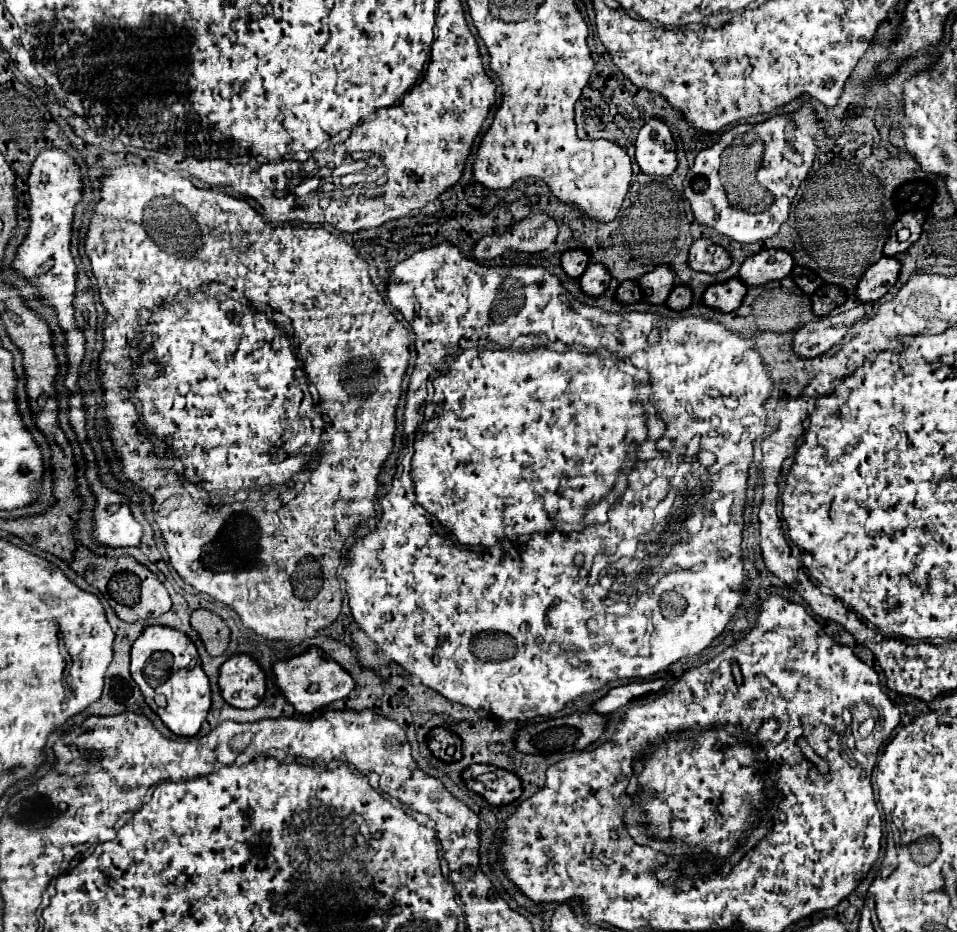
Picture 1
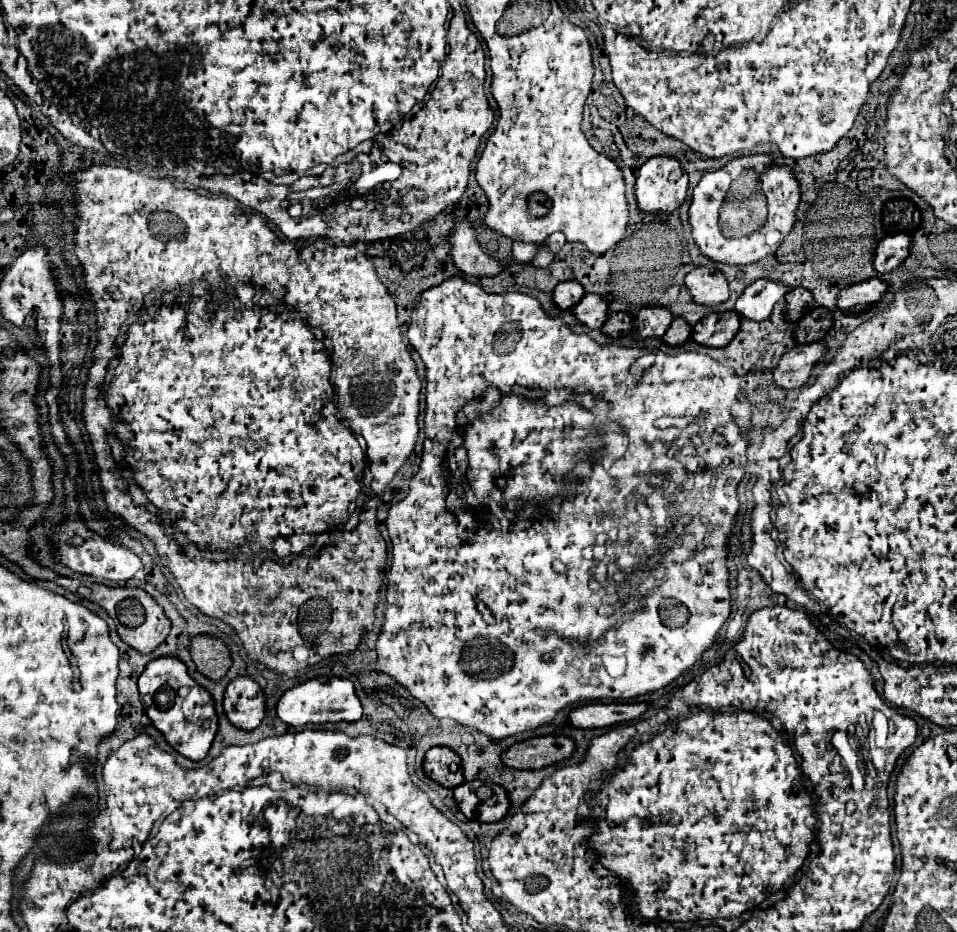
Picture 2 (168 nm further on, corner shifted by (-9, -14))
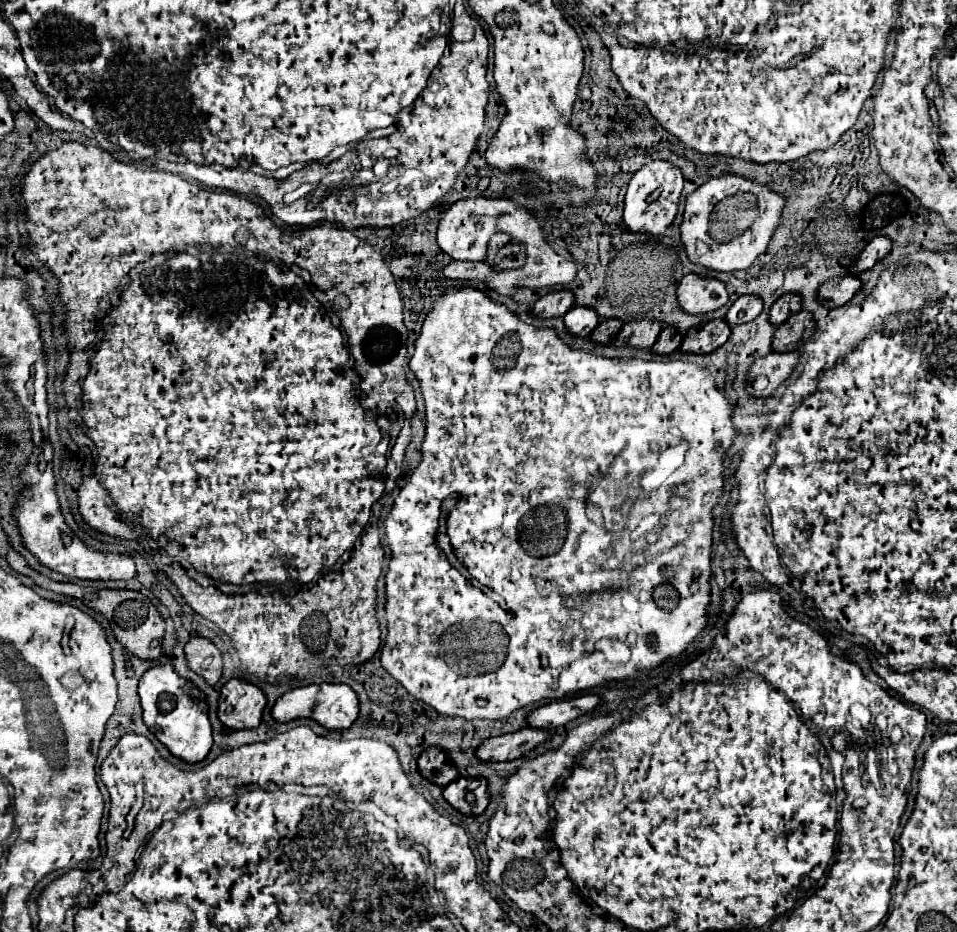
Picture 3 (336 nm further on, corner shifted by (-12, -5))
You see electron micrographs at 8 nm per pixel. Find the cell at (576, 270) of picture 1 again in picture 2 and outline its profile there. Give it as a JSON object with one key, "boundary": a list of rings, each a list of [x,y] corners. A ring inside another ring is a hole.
{"boundary":[[[575,280],[569,282],[559,282],[557,288],[553,290],[553,304],[559,310],[571,310],[581,298],[583,298],[585,290],[581,284],[577,284]]]}

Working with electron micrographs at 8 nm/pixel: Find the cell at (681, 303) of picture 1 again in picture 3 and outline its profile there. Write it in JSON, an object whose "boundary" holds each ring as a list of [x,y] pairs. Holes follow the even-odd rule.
{"boundary":[[[666,325],[658,337],[658,341],[652,345],[654,353],[660,355],[668,355],[672,351],[676,351],[682,345],[682,333],[678,329],[672,329],[672,325]]]}

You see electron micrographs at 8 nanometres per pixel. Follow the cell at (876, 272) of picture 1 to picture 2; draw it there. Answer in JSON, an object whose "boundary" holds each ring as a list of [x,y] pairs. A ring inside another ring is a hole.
{"boundary":[[[871,278],[861,284],[847,286],[837,296],[837,308],[843,310],[845,314],[859,314],[863,308],[873,306],[881,298],[885,288],[887,284],[879,278]]]}

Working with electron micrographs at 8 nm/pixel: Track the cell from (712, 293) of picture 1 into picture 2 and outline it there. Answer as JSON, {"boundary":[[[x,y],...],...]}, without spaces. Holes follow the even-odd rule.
{"boundary":[[[723,312],[723,314],[709,314],[697,326],[693,326],[693,342],[709,348],[723,348],[727,346],[739,330],[737,312]]]}

